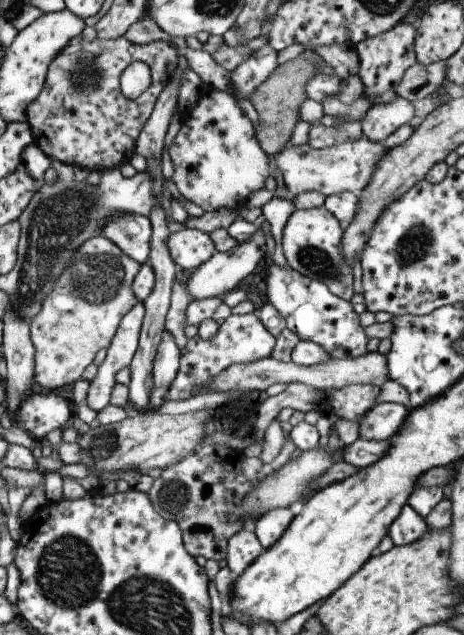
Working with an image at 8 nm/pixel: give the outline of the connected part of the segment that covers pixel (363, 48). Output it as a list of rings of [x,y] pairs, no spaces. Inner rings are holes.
[[[405,21],[395,24],[386,32],[362,39],[354,44],[354,50],[358,55],[356,75],[363,86],[362,94],[370,100],[370,106],[392,102],[395,97],[398,97],[394,87],[401,81],[409,66],[416,63],[413,49],[415,30],[415,25]]]

